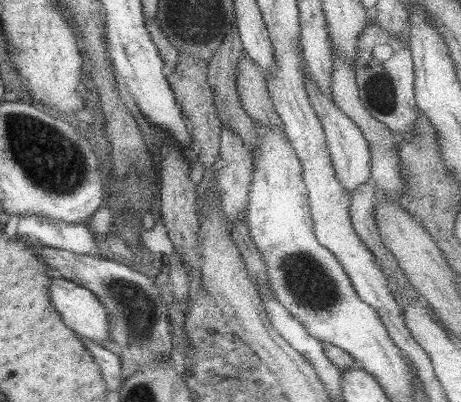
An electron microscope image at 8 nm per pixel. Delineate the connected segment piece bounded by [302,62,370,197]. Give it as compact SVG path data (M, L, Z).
M302 62L302 75L304 76L304 87L310 100L310 107L315 111L315 114L318 114L323 129L327 154L335 178L351 197L352 192L358 186L370 181L370 150L366 138L362 135L360 128L334 105L331 97L318 91L316 84L306 75L304 62Z

